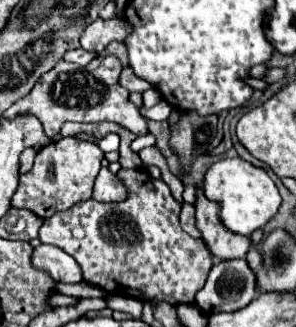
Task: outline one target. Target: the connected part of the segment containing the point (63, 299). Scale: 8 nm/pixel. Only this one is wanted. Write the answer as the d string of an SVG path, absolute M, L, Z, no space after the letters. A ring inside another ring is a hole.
M52 293L48 297L48 305L50 307L62 307L68 305L75 305L80 299L74 297L68 297L66 295L60 295L60 293Z

